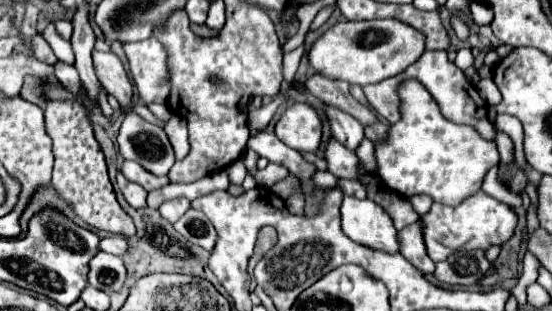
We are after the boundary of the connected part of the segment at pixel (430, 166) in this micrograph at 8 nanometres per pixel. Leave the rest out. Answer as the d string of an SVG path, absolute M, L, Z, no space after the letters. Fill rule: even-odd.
M405 81L399 89L403 117L389 127L385 141L375 143L377 175L401 195L429 195L441 205L459 205L481 189L487 171L499 165L495 141L483 139L473 127L447 121L433 97L417 81Z

